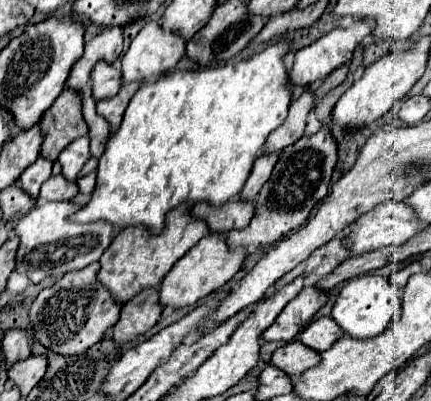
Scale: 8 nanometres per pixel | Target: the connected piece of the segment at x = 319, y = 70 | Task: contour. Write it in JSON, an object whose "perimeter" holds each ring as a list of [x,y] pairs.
{"perimeter":[[[357,19],[349,27],[337,27],[331,33],[325,33],[321,39],[311,43],[309,47],[303,47],[301,51],[295,53],[295,65],[291,69],[291,83],[297,85],[313,85],[319,79],[325,79],[333,69],[339,65],[345,65],[351,61],[355,47],[373,31],[373,23],[369,19]]]}

